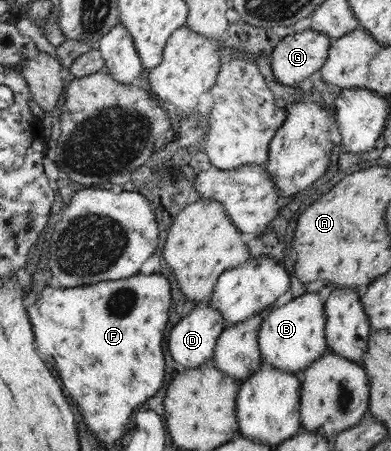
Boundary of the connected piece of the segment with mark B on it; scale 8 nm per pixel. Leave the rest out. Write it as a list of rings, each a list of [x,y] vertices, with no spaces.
[[[305,292],[285,301],[284,305],[269,309],[257,336],[262,363],[268,363],[278,370],[300,374],[312,361],[327,352],[323,322],[324,305],[315,292]]]

